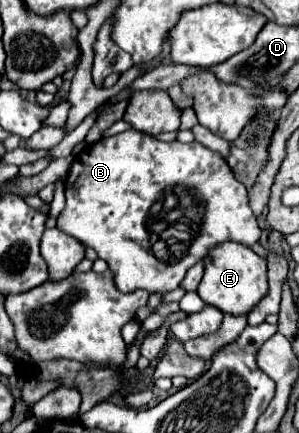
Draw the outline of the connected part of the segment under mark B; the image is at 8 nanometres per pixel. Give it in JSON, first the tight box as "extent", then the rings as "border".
{"extent":[57,129,261,295],"border":[[[133,129],[115,137],[103,137],[85,147],[71,163],[65,181],[65,197],[67,205],[57,219],[57,227],[95,249],[95,253],[107,261],[115,287],[125,293],[145,289],[149,293],[165,295],[181,285],[189,267],[207,257],[209,249],[225,241],[251,247],[261,237],[261,229],[249,207],[245,185],[235,179],[227,161],[217,151],[211,151],[197,141],[163,143]]]}

